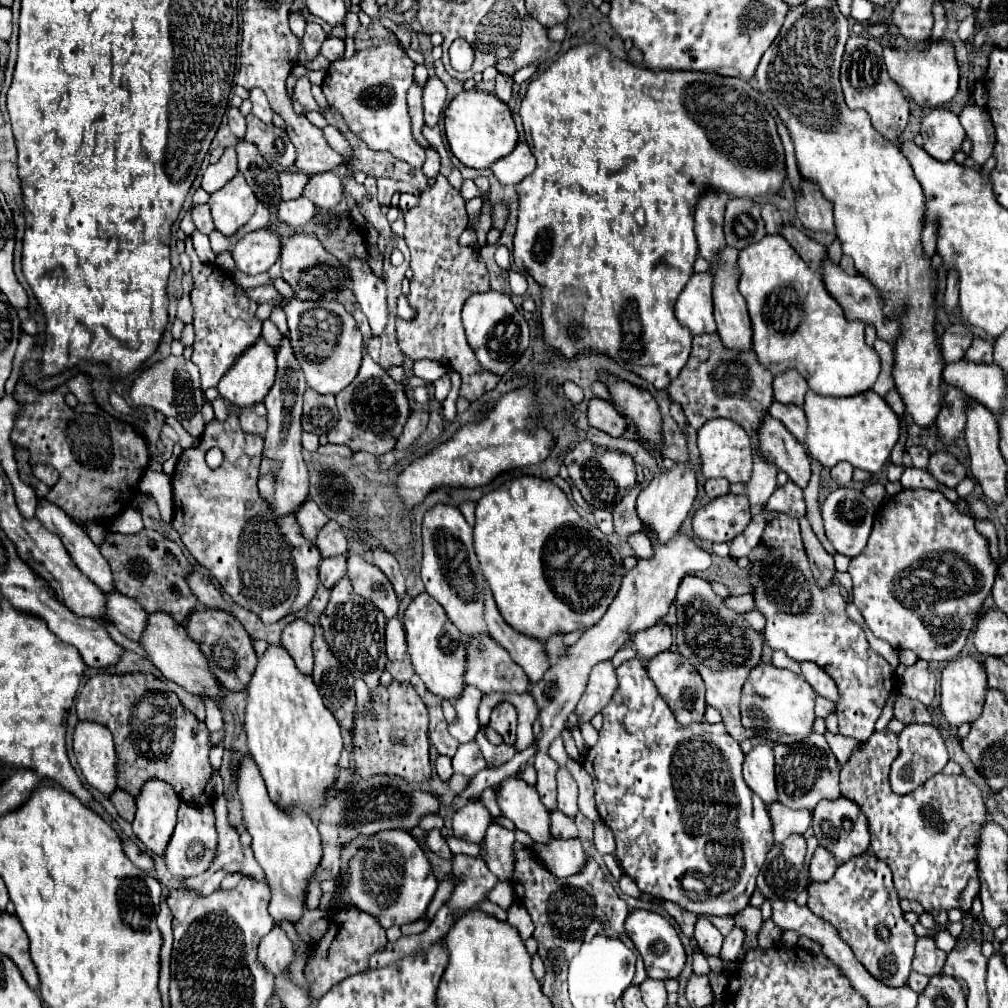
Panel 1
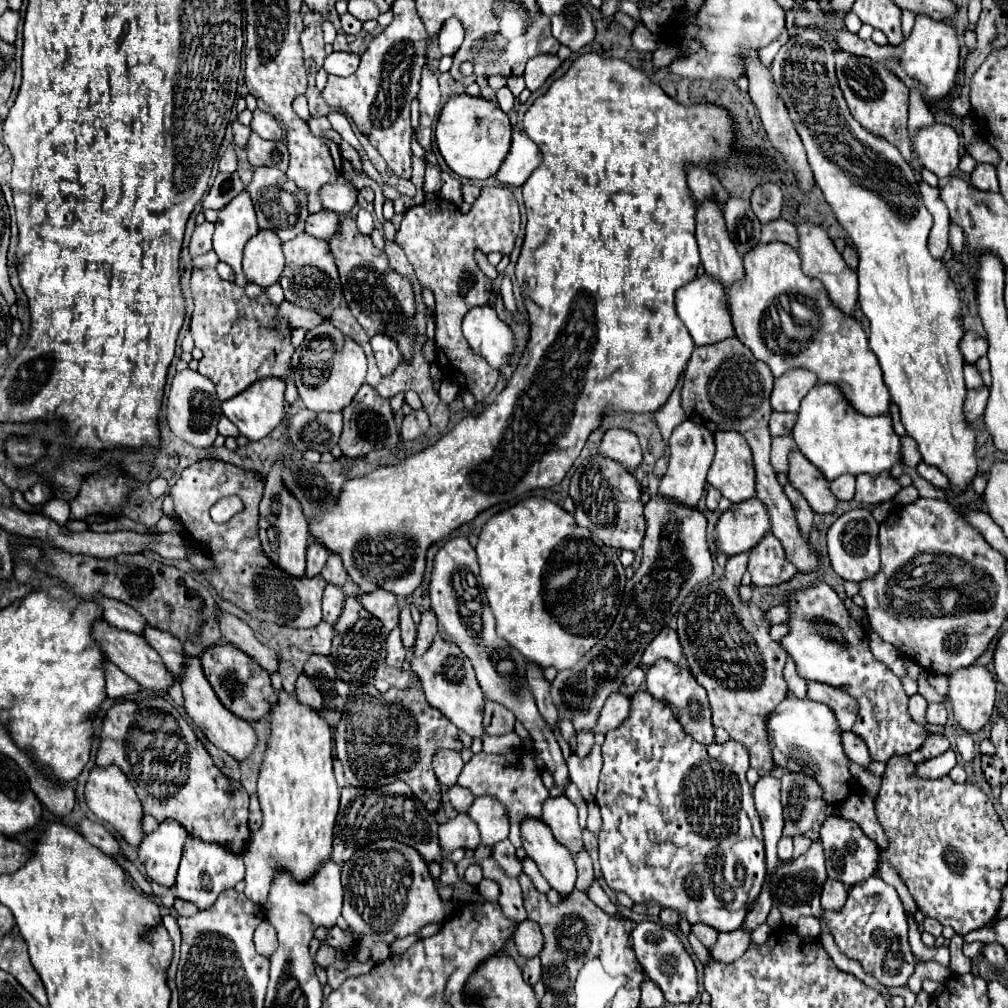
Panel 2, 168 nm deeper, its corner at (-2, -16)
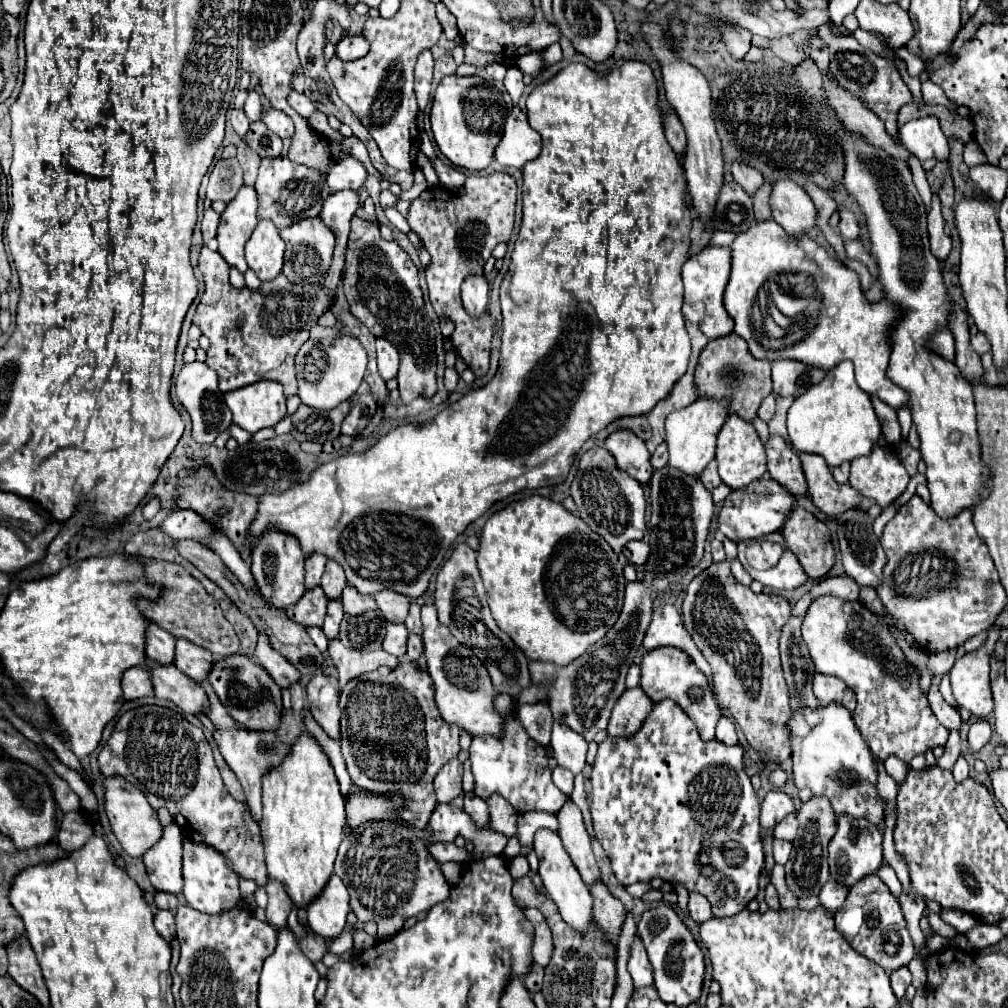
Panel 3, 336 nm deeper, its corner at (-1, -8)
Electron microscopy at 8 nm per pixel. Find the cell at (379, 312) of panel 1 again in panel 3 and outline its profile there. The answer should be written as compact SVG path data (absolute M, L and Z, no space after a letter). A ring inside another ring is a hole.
M378 338L376 340L376 352L378 352L380 376L384 380L396 378L396 372L398 372L398 350L386 338Z

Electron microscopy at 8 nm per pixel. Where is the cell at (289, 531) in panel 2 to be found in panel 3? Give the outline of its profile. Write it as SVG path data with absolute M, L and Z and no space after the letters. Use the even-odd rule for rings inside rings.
M266 532L266 536L262 536L262 540L258 540L258 544L254 546L250 572L256 580L258 592L272 608L286 610L288 606L296 604L302 598L302 592L306 592L304 556L302 556L300 544L292 536L282 536L280 532Z

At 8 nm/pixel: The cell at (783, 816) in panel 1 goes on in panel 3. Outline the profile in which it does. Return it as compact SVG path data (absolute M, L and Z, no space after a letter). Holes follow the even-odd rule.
M774 840L774 860L776 864L786 864L788 856L790 856L792 844L784 842L784 840Z

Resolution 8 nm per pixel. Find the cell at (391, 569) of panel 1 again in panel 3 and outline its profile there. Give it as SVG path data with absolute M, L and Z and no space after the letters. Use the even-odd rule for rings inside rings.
M410 634L410 638L408 638L408 658L410 660L418 660L420 656L422 656L422 652L424 652L424 646L422 646L422 638L420 636L416 636L416 634Z

